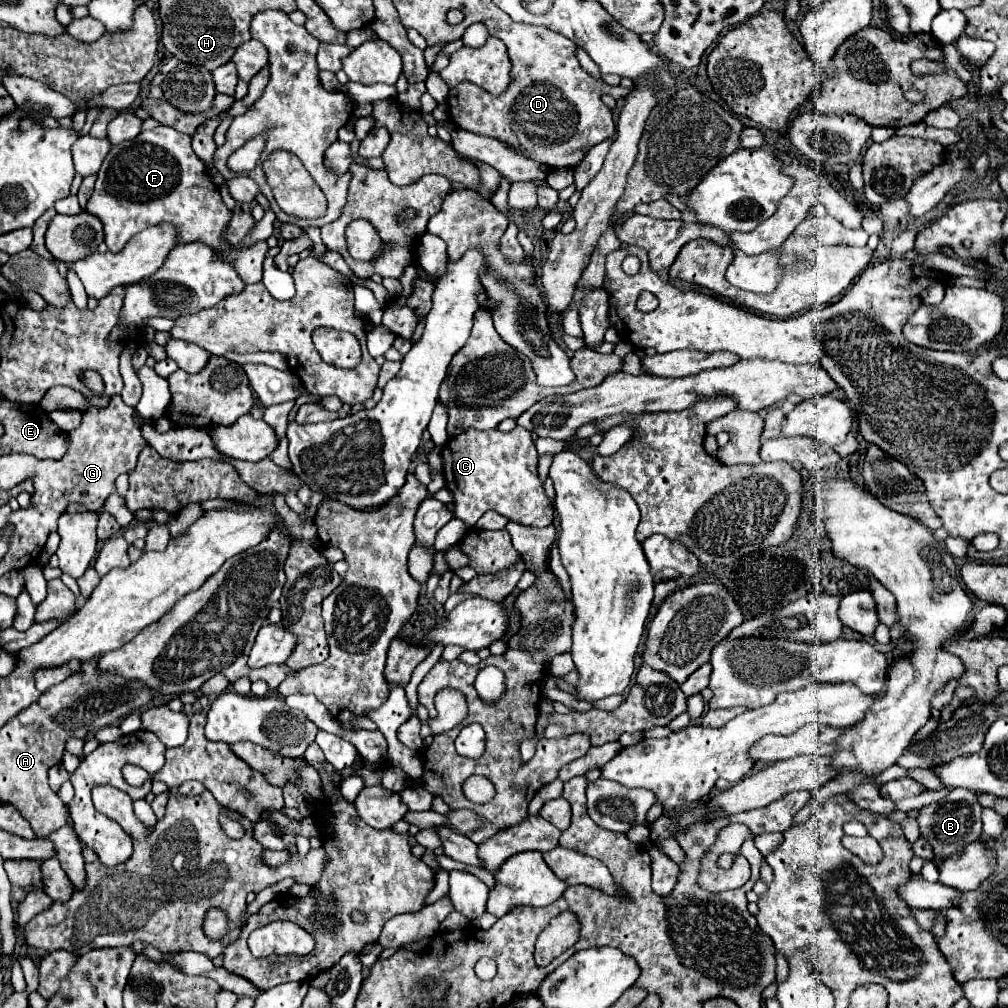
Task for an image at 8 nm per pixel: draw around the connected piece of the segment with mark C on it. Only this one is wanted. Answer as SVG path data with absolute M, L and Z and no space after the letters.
M515 427L509 433L501 433L501 431L463 431L463 435L457 435L455 439L449 439L443 445L443 477L445 477L445 485L453 491L455 495L455 517L465 519L467 525L475 525L479 521L479 517L487 511L487 509L497 509L497 513L501 513L503 517L507 517L509 521L515 521L519 525L531 525L531 527L549 527L553 523L553 503L551 499L545 495L543 483L539 479L537 473L537 449L535 443L529 435L527 429L523 427Z

